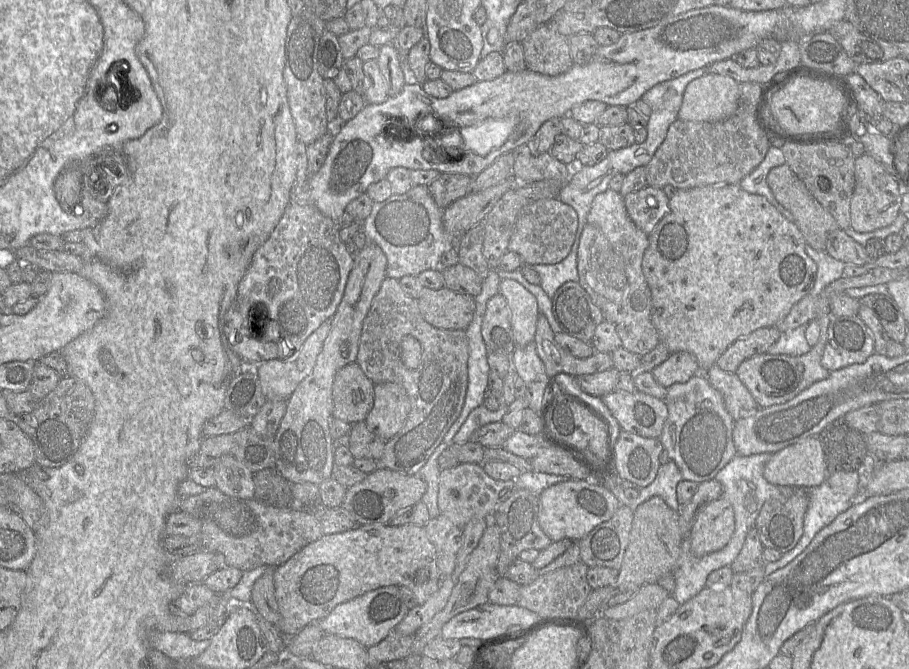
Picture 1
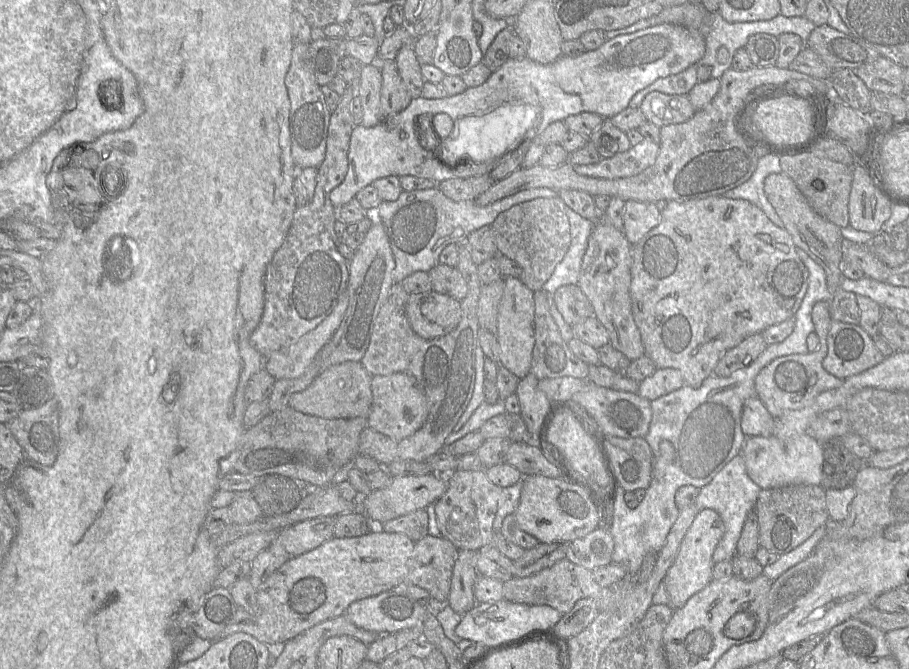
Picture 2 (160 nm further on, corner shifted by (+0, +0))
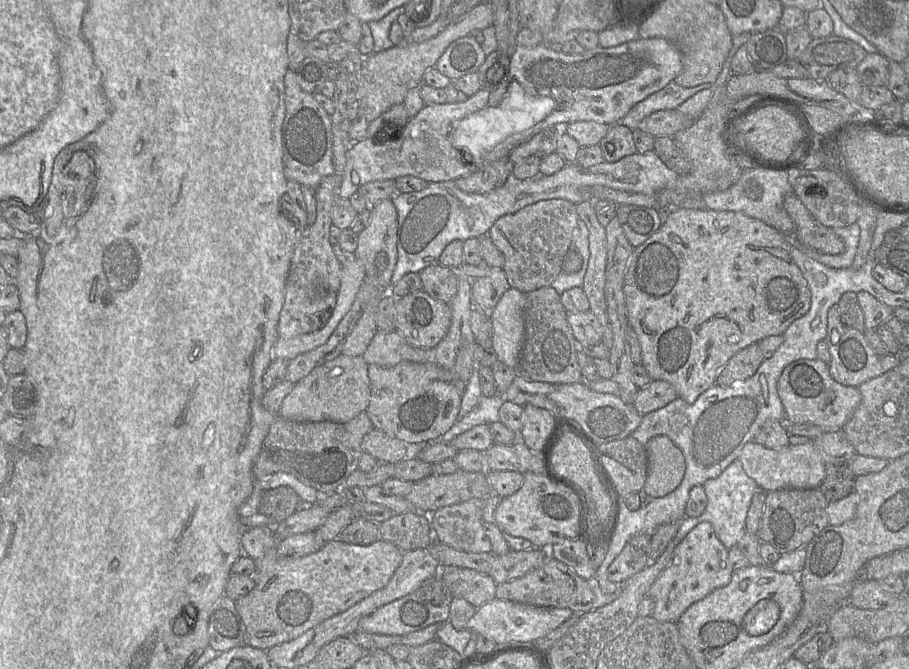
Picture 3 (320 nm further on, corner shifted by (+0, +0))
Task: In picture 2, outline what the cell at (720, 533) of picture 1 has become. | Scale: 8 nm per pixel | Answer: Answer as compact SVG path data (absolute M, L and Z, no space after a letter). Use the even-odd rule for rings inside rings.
M705 508L698 512L680 545L673 564L663 579L669 596L669 605L673 610L683 607L691 596L713 580L712 556L723 534L724 523L715 510Z

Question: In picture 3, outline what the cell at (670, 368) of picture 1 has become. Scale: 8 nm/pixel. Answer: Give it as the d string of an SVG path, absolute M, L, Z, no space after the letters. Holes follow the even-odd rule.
M652 380L647 386L639 388L632 402L635 410L645 415L666 406L678 398L675 388L664 380Z

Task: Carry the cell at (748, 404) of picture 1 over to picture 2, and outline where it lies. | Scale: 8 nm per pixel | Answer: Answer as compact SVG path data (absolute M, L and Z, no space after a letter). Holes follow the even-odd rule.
M757 396L748 398L742 409L742 432L746 437L773 435L775 419Z

